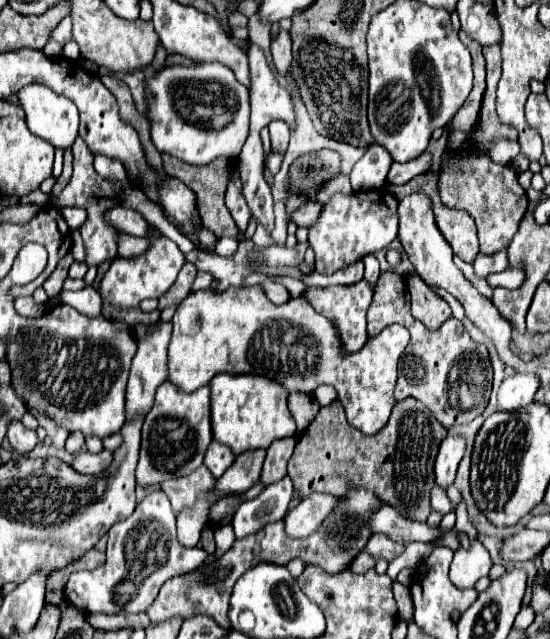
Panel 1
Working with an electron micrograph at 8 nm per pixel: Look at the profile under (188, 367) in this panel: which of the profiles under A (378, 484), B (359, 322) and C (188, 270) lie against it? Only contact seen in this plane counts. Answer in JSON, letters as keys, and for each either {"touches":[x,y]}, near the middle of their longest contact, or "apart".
{"A":{"touches":[360,429]},"B":{"touches":[336,324]},"C":{"touches":[183,298]}}

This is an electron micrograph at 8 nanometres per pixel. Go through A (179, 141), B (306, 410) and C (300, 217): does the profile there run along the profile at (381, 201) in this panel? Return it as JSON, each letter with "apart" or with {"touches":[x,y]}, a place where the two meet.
{"A":"apart","B":"apart","C":{"touches":[316,217]}}

